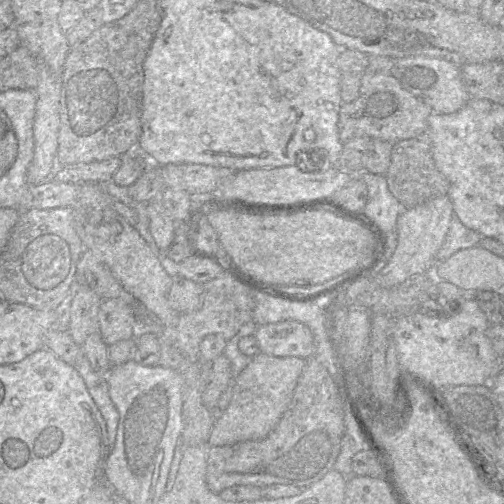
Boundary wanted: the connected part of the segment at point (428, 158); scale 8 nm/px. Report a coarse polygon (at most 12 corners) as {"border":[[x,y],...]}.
{"border":[[429,131],[392,144],[385,178],[410,209],[448,195]]}

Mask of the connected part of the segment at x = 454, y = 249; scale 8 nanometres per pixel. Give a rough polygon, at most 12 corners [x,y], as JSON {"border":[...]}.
{"border":[[456,215],[436,256],[442,263],[485,236],[467,228]]}

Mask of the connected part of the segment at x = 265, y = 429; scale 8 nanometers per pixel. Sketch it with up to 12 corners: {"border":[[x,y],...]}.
{"border":[[262,352],[233,379],[208,447],[268,437],[304,366]]}

